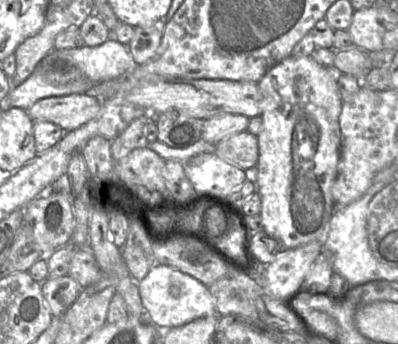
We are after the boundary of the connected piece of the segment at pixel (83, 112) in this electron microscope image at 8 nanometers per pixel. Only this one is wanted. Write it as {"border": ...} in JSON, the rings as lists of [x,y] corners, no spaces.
{"border":[[[71,94],[40,99],[26,111],[32,120],[55,123],[67,132],[94,118],[101,105],[92,94]]]}

